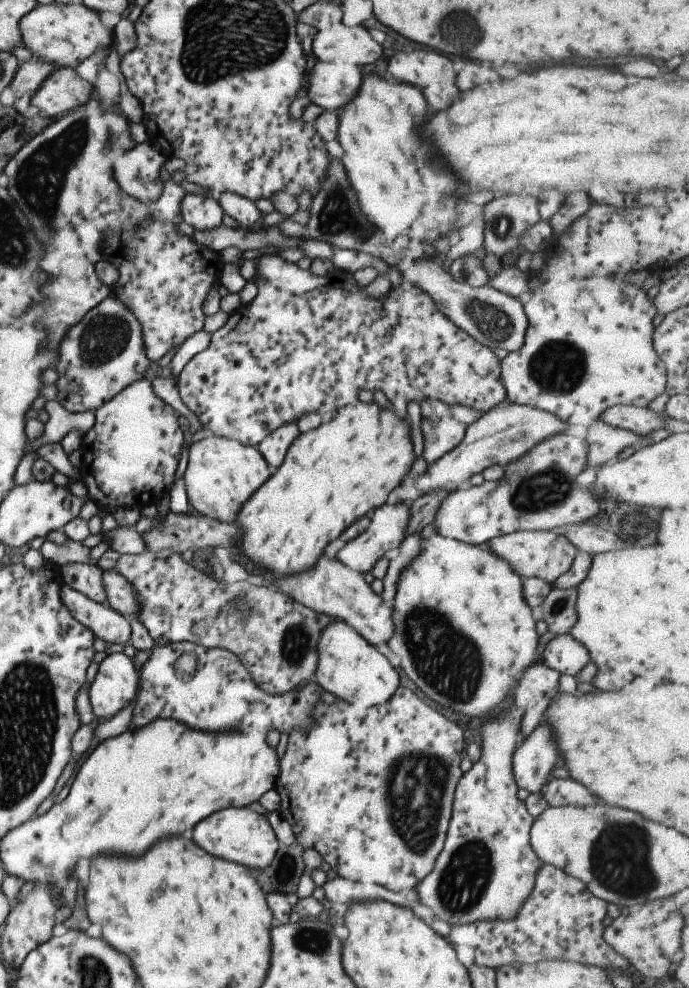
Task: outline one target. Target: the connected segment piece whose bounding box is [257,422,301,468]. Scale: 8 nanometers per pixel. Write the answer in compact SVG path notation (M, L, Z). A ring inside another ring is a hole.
M296 422L284 424L284 426L280 426L280 428L268 434L262 442L259 442L257 449L262 453L262 456L266 458L266 462L268 462L270 466L278 468L278 466L282 464L288 448L292 446L292 443L298 438L300 433Z

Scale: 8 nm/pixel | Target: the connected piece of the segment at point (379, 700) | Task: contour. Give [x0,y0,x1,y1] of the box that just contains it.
[313,619,400,706]

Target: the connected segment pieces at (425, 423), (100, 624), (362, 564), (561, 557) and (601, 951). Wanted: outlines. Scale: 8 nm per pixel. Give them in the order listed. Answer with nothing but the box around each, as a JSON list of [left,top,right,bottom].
[[421,416,467,466],[60,582,131,645],[336,502,410,574],[490,531,578,585],[447,863,631,972]]

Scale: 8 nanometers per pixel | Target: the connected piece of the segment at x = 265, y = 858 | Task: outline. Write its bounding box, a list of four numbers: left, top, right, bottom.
[192,807,279,868]

